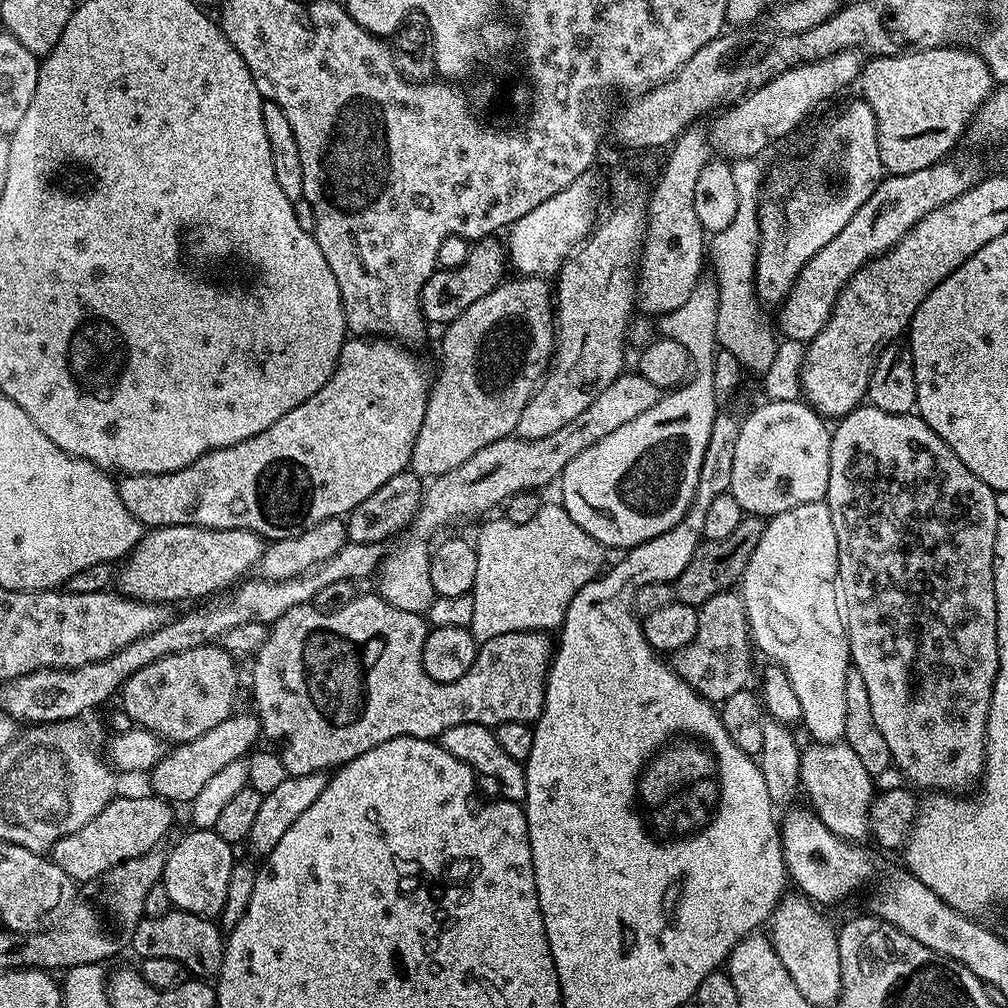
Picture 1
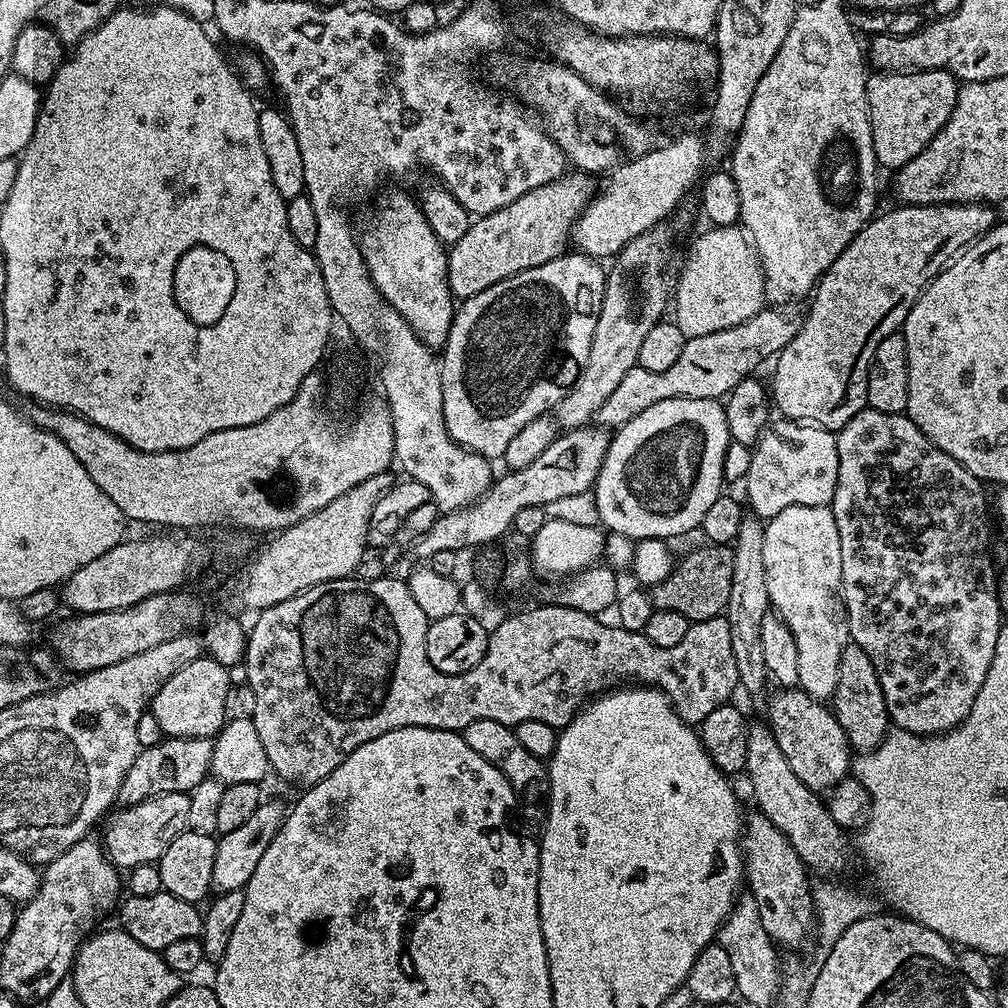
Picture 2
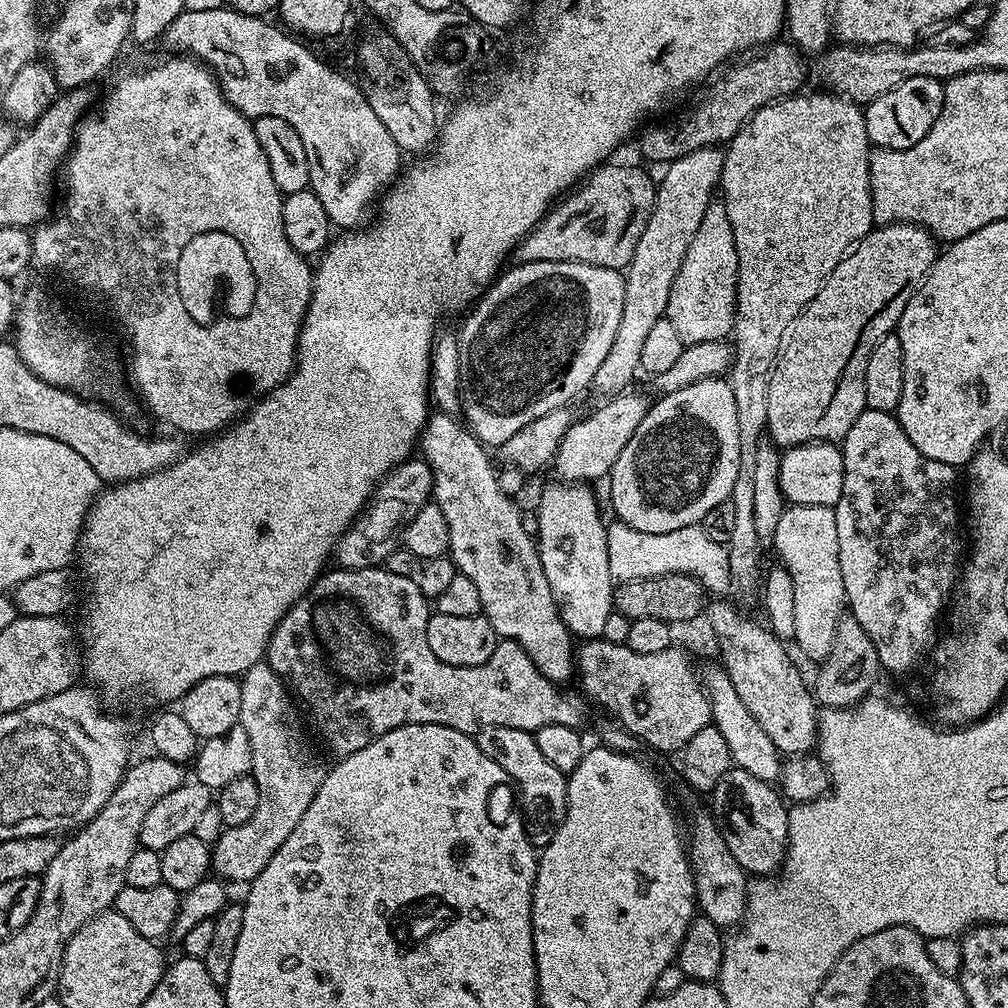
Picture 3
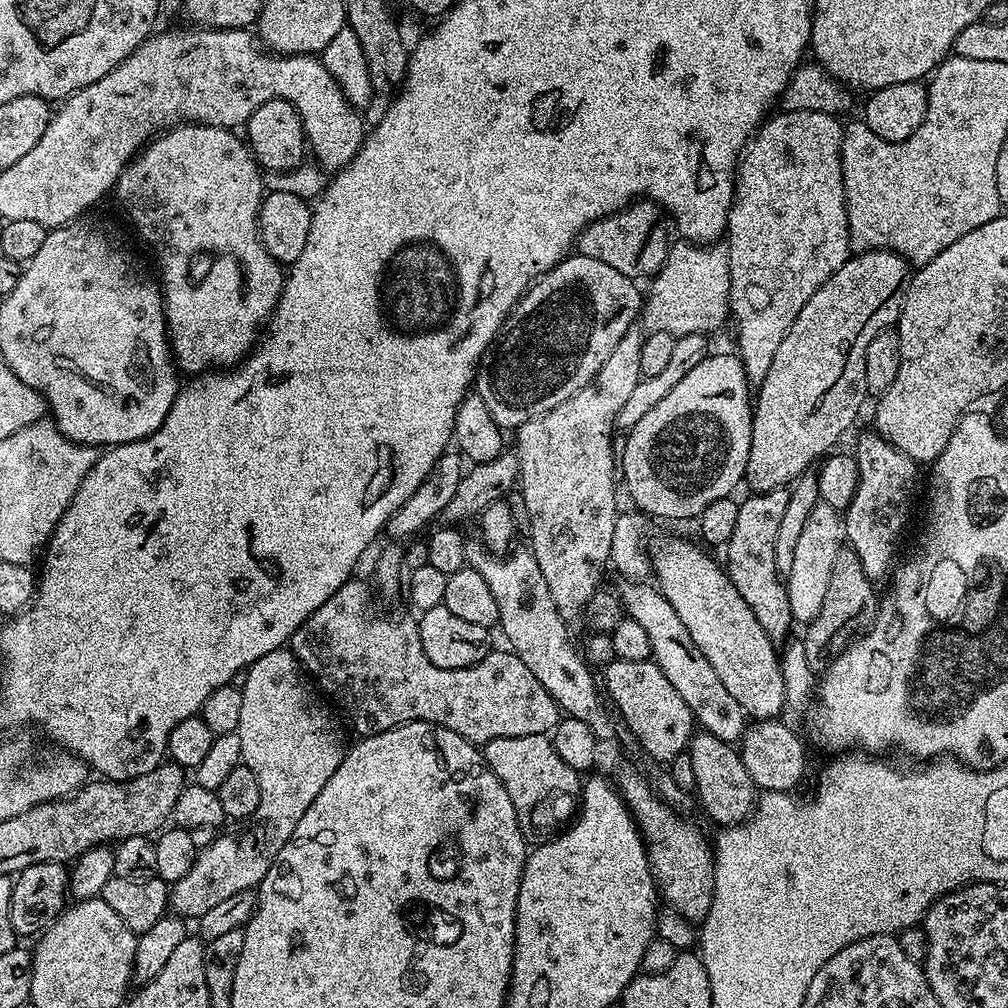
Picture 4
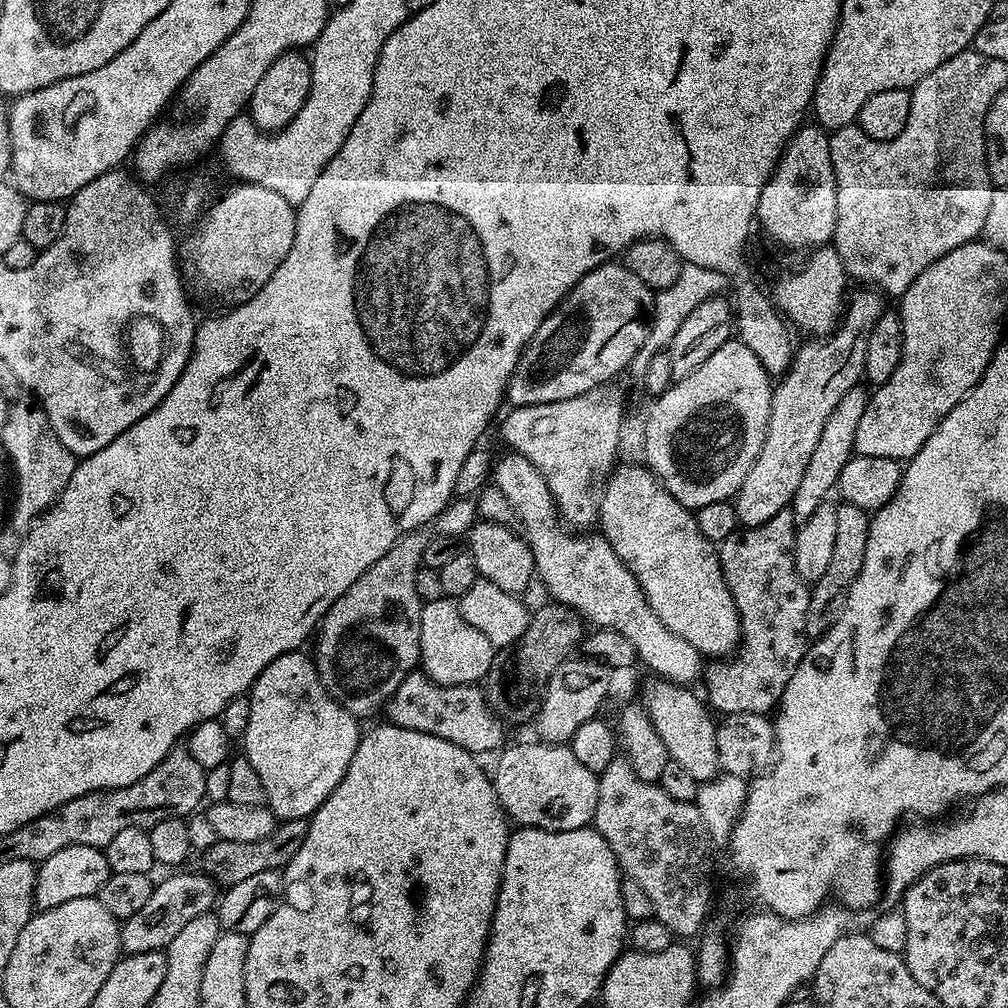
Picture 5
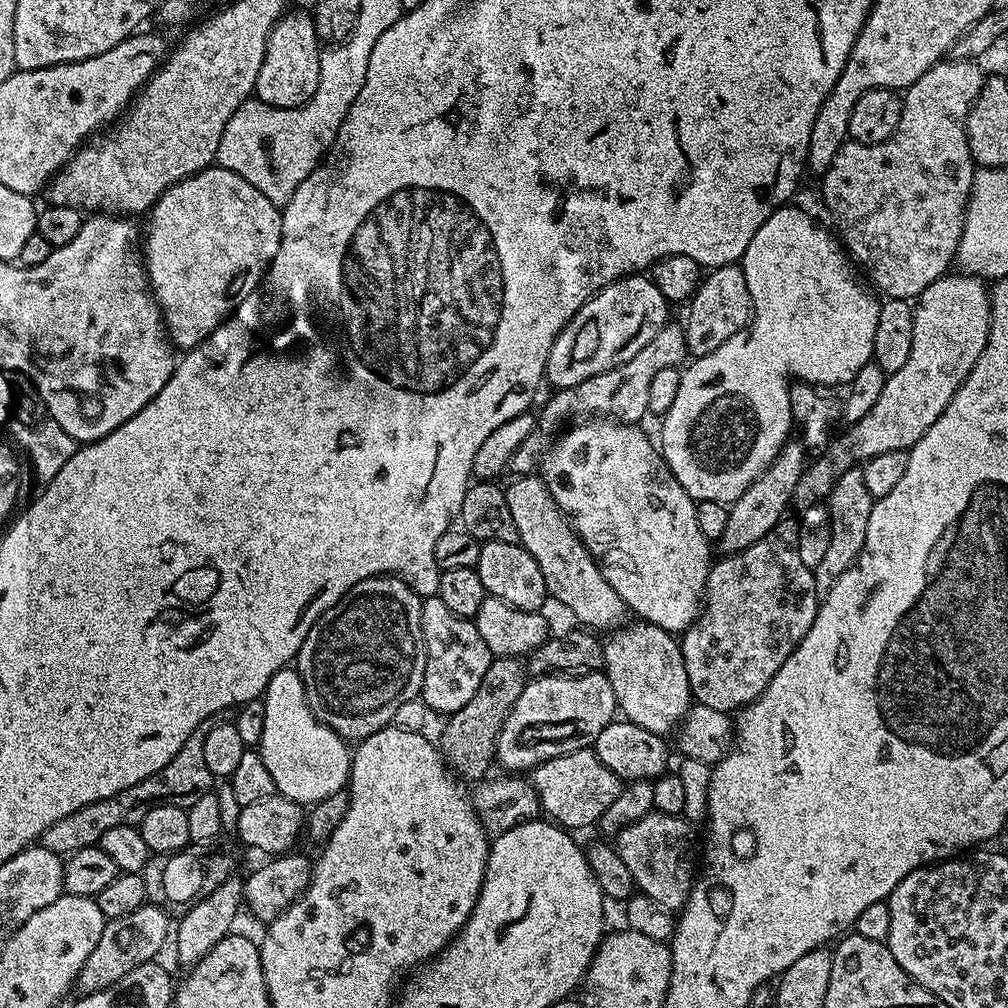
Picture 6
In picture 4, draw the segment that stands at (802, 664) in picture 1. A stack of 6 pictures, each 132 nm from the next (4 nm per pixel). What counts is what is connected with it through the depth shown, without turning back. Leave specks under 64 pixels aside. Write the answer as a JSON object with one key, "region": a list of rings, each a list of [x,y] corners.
{"region":[[[819,503],[810,512],[810,518],[806,518],[806,526],[798,538],[798,546],[794,550],[794,562],[790,565],[790,574],[786,578],[788,585],[788,597],[790,598],[790,610],[793,621],[797,625],[807,626],[814,618],[818,618],[818,612],[822,610],[822,602],[826,598],[826,589],[830,587],[830,573],[834,571],[834,558],[838,558],[842,547],[842,512],[841,509],[826,503]]]}

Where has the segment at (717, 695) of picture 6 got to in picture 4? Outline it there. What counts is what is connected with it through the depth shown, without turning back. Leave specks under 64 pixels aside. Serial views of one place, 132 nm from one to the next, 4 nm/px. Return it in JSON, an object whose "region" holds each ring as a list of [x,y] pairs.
{"region":[[[787,487],[748,494],[745,500],[739,501],[734,534],[730,534],[730,542],[726,546],[726,571],[730,582],[734,582],[734,590],[738,590],[742,598],[746,598],[746,606],[754,610],[754,618],[758,618],[762,630],[766,630],[773,642],[786,639],[788,631],[794,628],[788,585],[782,579],[778,566],[774,566],[774,542],[788,503],[790,491]]]}

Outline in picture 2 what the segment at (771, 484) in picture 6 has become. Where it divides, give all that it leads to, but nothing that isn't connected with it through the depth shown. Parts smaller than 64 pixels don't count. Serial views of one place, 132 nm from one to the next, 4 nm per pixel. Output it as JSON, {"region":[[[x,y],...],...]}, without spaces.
{"region":[[[904,204],[896,207],[900,208],[892,208],[889,212],[881,211],[873,216],[868,221],[868,225],[852,239],[850,246],[846,246],[846,250],[842,250],[842,254],[838,254],[838,258],[825,270],[820,283],[811,293],[812,305],[809,306],[808,313],[806,311],[803,313],[798,334],[794,334],[794,338],[790,338],[788,345],[781,350],[779,356],[775,357],[776,369],[772,372],[772,384],[770,380],[770,400],[775,411],[777,408],[780,411],[777,413],[783,419],[799,420],[806,424],[815,424],[818,428],[839,430],[846,426],[846,422],[850,422],[850,418],[854,418],[859,412],[863,412],[868,403],[866,398],[868,367],[874,358],[874,350],[878,350],[878,342],[882,342],[882,338],[890,338],[890,334],[900,332],[904,327],[904,319],[910,314],[914,302],[924,293],[928,283],[943,268],[947,268],[953,259],[959,256],[973,240],[986,235],[998,223],[997,209],[986,204]]]}

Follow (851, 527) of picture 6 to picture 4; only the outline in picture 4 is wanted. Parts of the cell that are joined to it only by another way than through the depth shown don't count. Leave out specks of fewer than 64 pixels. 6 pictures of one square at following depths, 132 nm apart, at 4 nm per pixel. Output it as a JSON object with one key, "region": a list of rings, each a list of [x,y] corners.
{"region":[[[841,547],[838,558],[834,558],[834,571],[830,573],[830,587],[818,618],[814,618],[804,629],[804,660],[808,668],[817,674],[828,671],[829,664],[848,647],[853,638],[872,627],[878,615],[878,595],[873,581],[866,578],[858,554],[850,547]]]}

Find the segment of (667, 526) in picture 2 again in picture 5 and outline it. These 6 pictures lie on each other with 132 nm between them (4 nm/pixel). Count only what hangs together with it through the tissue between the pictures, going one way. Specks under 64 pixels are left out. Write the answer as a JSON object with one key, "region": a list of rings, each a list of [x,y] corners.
{"region":[[[733,338],[714,350],[702,366],[686,374],[686,378],[675,381],[672,387],[651,401],[652,409],[644,424],[643,463],[648,471],[654,473],[664,489],[674,494],[674,498],[687,508],[695,510],[707,506],[709,502],[732,500],[750,466],[754,466],[758,450],[762,450],[766,426],[770,422],[773,387],[773,377],[739,339]]]}

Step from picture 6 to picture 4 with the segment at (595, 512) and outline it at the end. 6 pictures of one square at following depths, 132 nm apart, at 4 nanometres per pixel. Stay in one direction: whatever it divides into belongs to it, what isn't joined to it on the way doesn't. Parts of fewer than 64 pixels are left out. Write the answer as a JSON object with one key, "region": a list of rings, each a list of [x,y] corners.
{"region":[[[668,541],[651,549],[651,571],[660,593],[674,606],[682,626],[690,630],[694,646],[706,654],[706,662],[714,666],[714,674],[722,678],[722,686],[742,706],[749,717],[771,720],[785,711],[784,676],[776,658],[777,645],[762,630],[754,610],[746,606],[746,598],[734,590],[727,571],[720,568],[692,544]]]}

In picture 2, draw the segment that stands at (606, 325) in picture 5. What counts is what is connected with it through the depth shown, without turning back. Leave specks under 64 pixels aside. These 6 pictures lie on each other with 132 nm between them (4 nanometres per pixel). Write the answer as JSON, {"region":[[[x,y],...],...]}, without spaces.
{"region":[[[565,254],[542,266],[522,270],[518,274],[490,286],[485,292],[474,294],[455,309],[450,334],[438,356],[442,374],[442,414],[450,438],[471,452],[477,452],[480,456],[489,458],[503,457],[506,446],[510,446],[510,438],[514,438],[514,434],[518,434],[518,430],[522,430],[522,426],[534,422],[539,416],[551,413],[556,404],[562,402],[562,398],[574,386],[582,366],[586,366],[586,358],[590,358],[590,342],[594,342],[594,326],[598,326],[598,314],[602,310],[606,272],[603,267],[600,269],[596,265],[599,263],[593,257],[583,254],[572,255]]]}

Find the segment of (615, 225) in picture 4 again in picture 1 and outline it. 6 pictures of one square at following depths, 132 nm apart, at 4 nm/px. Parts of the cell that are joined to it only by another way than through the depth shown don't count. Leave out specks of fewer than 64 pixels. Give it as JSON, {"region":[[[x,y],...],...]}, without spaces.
{"region":[[[489,238],[487,240],[475,241],[468,249],[466,262],[457,268],[440,268],[432,273],[432,276],[422,286],[420,295],[420,309],[425,321],[429,325],[440,324],[446,326],[454,318],[458,318],[478,298],[490,294],[505,279],[506,273],[506,248],[499,239]]]}

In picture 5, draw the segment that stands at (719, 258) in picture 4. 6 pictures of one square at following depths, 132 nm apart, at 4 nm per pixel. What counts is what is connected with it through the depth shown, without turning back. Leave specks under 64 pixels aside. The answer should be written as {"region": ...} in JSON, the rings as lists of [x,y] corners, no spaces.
{"region":[[[685,263],[682,274],[678,274],[678,279],[671,286],[666,286],[666,290],[662,290],[655,293],[653,297],[653,311],[649,321],[649,329],[646,338],[646,342],[640,347],[638,354],[631,359],[630,364],[626,369],[626,376],[630,378],[630,384],[638,394],[644,392],[644,386],[646,382],[647,367],[650,366],[650,361],[654,358],[654,354],[663,352],[667,349],[668,343],[674,338],[674,334],[678,334],[678,330],[682,326],[682,322],[686,322],[687,316],[693,312],[701,302],[706,302],[706,298],[714,298],[721,295],[725,290],[724,287],[729,287],[730,281],[727,276],[718,274],[718,270],[706,270],[706,266],[694,266],[690,263]]]}

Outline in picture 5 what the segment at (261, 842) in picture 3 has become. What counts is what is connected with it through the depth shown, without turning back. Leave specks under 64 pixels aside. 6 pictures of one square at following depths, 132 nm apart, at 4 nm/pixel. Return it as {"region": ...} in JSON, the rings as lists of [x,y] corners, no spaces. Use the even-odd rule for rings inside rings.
{"region":[[[297,650],[295,652],[287,652],[286,654],[279,655],[273,662],[270,662],[269,666],[266,666],[266,669],[262,670],[262,674],[260,674],[252,684],[248,694],[250,700],[250,717],[249,725],[246,726],[246,730],[242,737],[242,743],[244,743],[242,752],[254,767],[254,771],[257,772],[258,778],[262,778],[262,786],[266,790],[267,807],[271,808],[274,815],[281,821],[308,820],[320,809],[322,802],[326,802],[326,798],[330,798],[330,794],[338,786],[338,782],[342,782],[342,778],[349,768],[350,759],[353,758],[354,752],[360,744],[362,735],[362,728],[358,726],[359,721],[357,717],[349,714],[345,708],[341,707],[336,700],[328,695],[328,692],[321,684],[320,675],[317,674],[315,661],[309,655],[307,657],[305,654],[305,651]],[[203,871],[180,872],[177,876],[168,876],[164,881],[157,883],[152,889],[150,898],[146,901],[146,906],[134,914],[134,918],[123,921],[120,926],[120,946],[125,953],[134,952],[158,952],[167,949],[170,942],[174,942],[174,937],[182,931],[182,926],[194,918],[211,913],[218,900],[217,885]]]}

